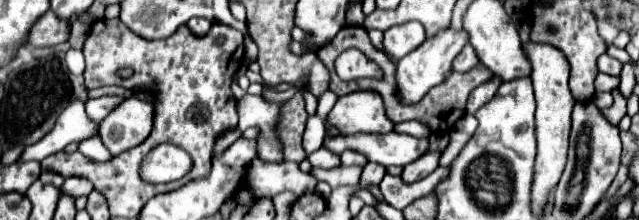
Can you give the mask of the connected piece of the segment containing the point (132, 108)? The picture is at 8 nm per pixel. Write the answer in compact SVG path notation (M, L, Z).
M136 96L126 98L112 114L100 122L100 136L112 156L126 152L150 134L152 130L152 104Z

